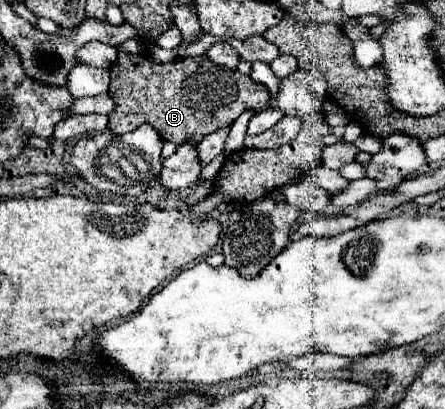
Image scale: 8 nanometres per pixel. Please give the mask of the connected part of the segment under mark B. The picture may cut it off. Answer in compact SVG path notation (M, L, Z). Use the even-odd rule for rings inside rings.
M120 50L118 62L110 68L108 94L118 104L118 108L109 114L109 128L114 134L132 132L134 128L138 128L142 124L150 124L164 140L174 142L174 144L184 144L184 140L188 140L188 138L192 138L194 142L200 142L210 132L232 124L248 108L254 108L256 112L260 112L270 106L270 96L268 96L268 90L264 88L264 84L258 84L240 72L232 72L230 68L214 64L206 54L202 54L198 58L176 58L172 62L158 64L148 54L128 54L128 52Z

